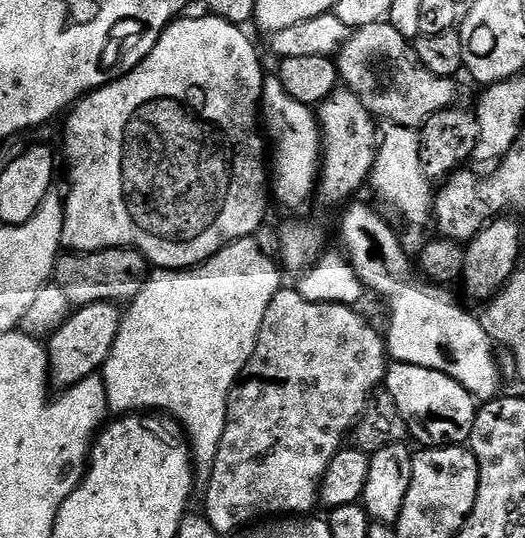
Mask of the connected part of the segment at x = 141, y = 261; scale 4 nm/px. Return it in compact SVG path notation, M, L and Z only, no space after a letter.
M106 247L104 251L76 251L60 254L55 261L54 286L65 293L72 308L94 303L130 304L147 283L149 264L134 247Z

